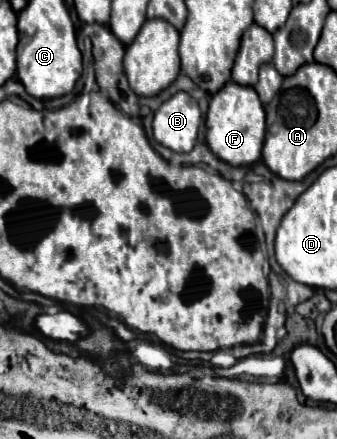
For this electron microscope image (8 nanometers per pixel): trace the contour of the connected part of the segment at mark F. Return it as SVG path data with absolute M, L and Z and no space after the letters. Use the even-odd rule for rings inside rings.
M228 81L220 93L210 97L210 107L206 113L206 143L210 151L230 165L254 165L260 161L260 151L264 143L264 107L256 97L254 87L236 85Z

